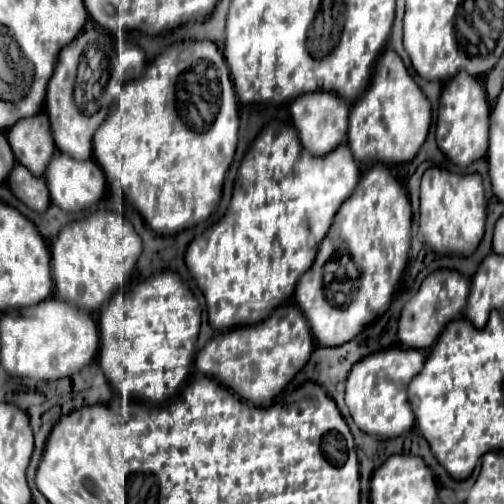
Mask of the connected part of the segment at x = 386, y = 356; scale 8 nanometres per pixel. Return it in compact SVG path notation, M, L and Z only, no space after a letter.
M387 349L373 353L353 365L347 379L345 401L355 425L363 433L393 439L413 427L415 419L407 403L407 385L423 369L423 361L425 355L415 353L415 349Z

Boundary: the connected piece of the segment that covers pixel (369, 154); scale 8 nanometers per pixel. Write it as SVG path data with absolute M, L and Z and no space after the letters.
M387 49L377 61L375 75L371 79L367 93L351 109L347 143L353 157L361 163L371 163L371 165L407 163L419 153L421 145L425 143L429 125L431 125L429 99L409 77L401 57L393 49Z

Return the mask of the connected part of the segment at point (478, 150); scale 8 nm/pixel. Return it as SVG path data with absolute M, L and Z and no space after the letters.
M459 73L445 83L439 103L437 117L437 145L439 149L459 167L467 167L477 159L487 155L489 145L489 103L485 97L485 89L475 77L467 77L467 73Z

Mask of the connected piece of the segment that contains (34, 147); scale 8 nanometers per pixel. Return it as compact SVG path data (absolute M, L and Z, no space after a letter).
M41 111L35 117L19 121L7 131L7 139L15 153L15 159L31 173L35 173L35 177L43 177L55 151L47 113Z

